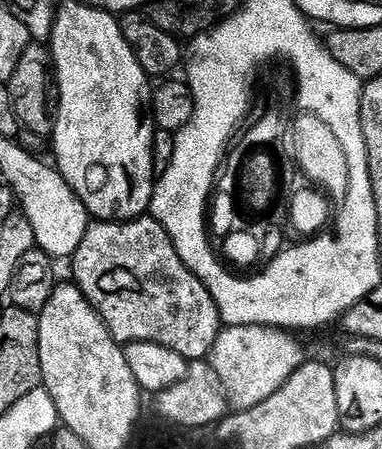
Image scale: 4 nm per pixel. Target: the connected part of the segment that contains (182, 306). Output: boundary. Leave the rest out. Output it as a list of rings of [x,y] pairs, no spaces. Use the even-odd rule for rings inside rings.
[[[153,216],[138,217],[136,221],[94,220],[87,235],[83,235],[83,243],[73,252],[71,264],[72,280],[117,342],[159,343],[159,347],[179,351],[188,362],[206,360],[212,353],[215,339],[223,328],[221,312],[207,287],[179,259],[173,240]]]

